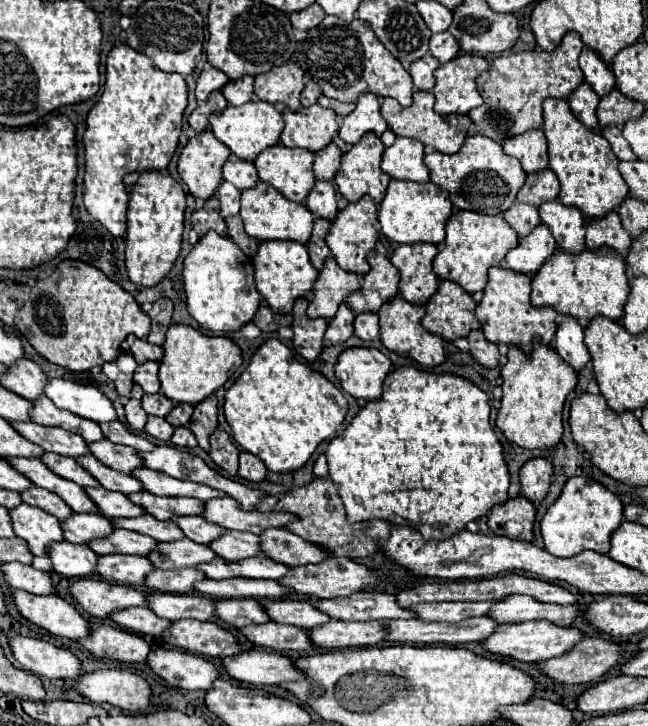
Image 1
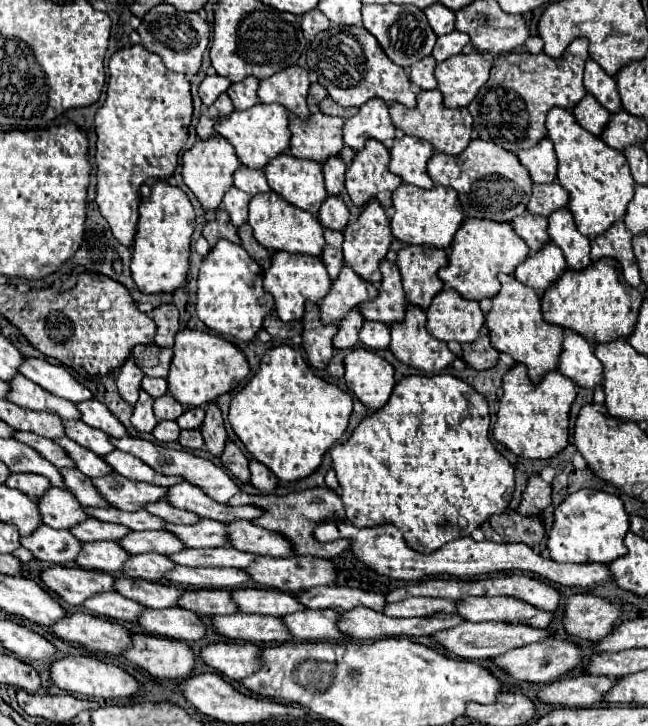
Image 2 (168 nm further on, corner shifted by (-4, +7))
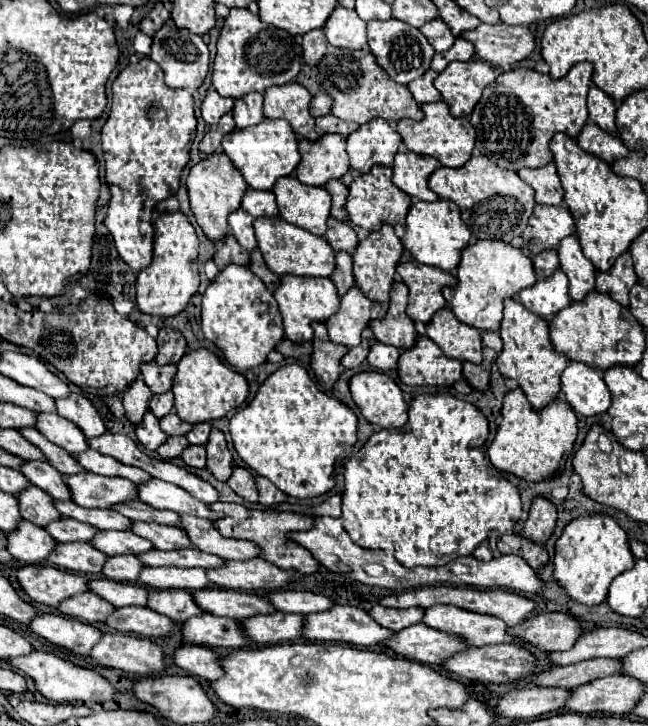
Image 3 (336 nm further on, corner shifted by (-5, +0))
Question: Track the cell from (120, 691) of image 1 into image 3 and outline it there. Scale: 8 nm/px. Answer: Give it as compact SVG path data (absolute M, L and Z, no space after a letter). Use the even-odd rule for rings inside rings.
M34 652L30 656L22 656L18 660L8 660L12 666L16 666L26 676L32 676L36 682L36 688L42 696L46 696L52 702L108 702L114 698L116 688L110 680L102 678L96 670L80 668L68 660L62 660L50 652Z

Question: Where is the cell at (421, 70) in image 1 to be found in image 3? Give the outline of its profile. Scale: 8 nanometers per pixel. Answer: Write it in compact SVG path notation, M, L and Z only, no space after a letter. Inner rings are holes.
M428 70L426 74L422 74L418 80L410 82L408 88L414 96L414 100L418 104L426 104L426 102L438 102L440 100L440 92L434 88L434 78L438 74L434 70Z

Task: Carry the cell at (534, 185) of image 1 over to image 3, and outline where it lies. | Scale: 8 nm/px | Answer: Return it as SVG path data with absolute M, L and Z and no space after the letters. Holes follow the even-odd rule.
M536 204L534 214L522 232L522 238L526 240L530 256L534 256L534 252L556 248L564 236L570 236L574 232L574 220L566 206Z

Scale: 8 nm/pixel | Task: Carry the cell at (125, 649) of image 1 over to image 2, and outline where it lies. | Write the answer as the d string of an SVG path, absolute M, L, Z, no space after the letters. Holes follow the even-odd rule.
M87 611L67 613L61 621L55 621L51 629L63 641L79 643L91 651L103 651L111 655L121 655L121 651L131 643L131 633L125 627Z

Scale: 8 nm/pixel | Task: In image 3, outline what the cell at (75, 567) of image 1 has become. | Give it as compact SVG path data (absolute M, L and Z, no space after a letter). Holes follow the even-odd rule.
M22 520L18 530L8 534L6 550L24 564L40 564L54 552L56 544L58 542L44 528Z

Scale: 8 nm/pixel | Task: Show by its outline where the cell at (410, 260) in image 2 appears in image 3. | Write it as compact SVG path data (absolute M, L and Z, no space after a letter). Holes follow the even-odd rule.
M420 262L398 264L396 272L400 274L402 282L410 288L408 308L406 308L408 316L414 322L428 324L434 312L438 312L446 304L442 296L442 286L454 284L456 282L454 274Z

